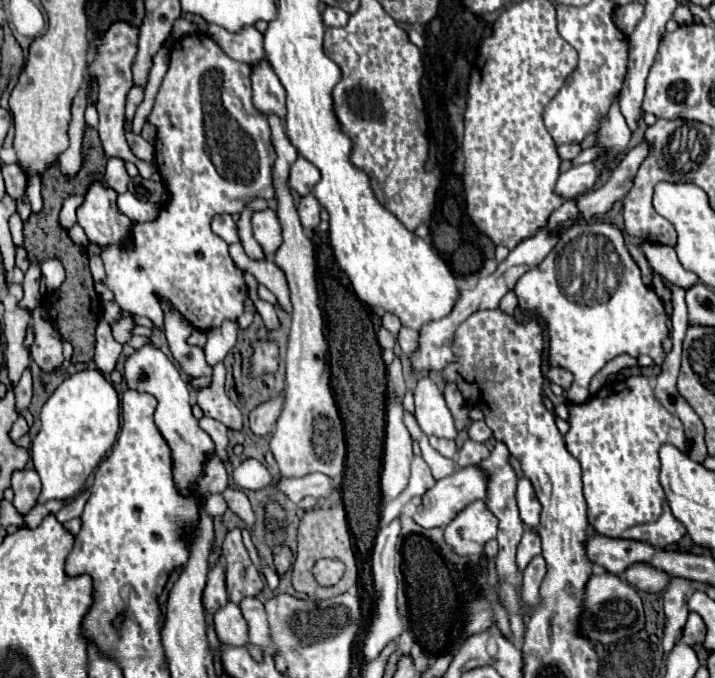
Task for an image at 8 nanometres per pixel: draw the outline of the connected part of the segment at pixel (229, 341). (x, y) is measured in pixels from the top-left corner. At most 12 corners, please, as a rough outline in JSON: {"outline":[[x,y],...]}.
{"outline":[[226,320],[206,332],[206,360],[224,360],[238,338],[238,322]]}

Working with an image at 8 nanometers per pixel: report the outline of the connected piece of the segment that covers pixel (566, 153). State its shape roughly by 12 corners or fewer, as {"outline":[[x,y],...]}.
{"outline":[[562,144],[562,160],[574,160],[582,152],[580,144]]}

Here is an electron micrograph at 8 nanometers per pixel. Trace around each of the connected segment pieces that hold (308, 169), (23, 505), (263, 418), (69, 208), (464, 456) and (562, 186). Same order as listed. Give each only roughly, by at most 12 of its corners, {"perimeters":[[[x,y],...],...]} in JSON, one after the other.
{"perimeters":[[[298,156],[290,166],[288,186],[300,196],[312,192],[320,170]],[[34,470],[12,476],[14,508],[26,516],[38,502],[40,476]],[[284,392],[250,412],[256,436],[270,434],[284,406]],[[73,195],[64,202],[60,224],[72,228],[77,223],[77,208],[82,195]],[[466,440],[458,450],[460,466],[474,466],[490,454],[482,442]],[[596,162],[562,172],[556,192],[576,198],[592,190],[602,176]]]}

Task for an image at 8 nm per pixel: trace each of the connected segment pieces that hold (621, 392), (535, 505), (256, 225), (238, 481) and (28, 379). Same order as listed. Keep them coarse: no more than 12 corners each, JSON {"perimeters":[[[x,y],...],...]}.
{"perimeters":[[[644,376],[570,406],[598,534],[664,550],[686,528],[658,482],[682,422]],[[520,478],[518,500],[522,522],[540,524],[540,502],[528,478]],[[274,210],[254,212],[252,232],[264,256],[276,254],[282,230]],[[256,458],[240,462],[232,480],[240,490],[274,484],[268,468]],[[24,370],[14,386],[16,412],[22,414],[32,398],[32,376]]]}

